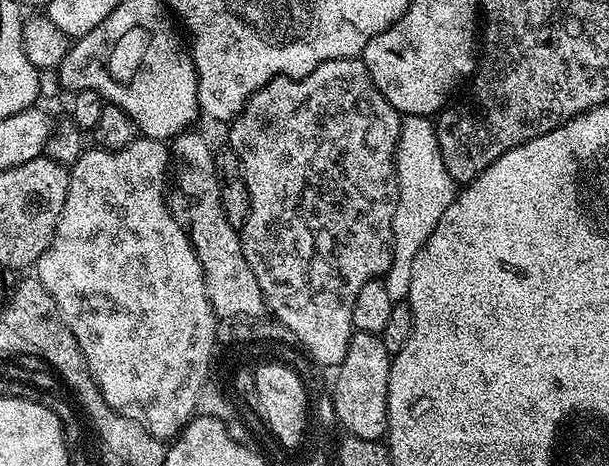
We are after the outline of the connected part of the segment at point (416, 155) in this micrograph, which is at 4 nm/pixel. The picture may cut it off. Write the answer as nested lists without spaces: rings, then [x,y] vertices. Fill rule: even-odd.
[[[408,116],[402,121],[398,135],[398,149],[394,152],[394,173],[398,179],[398,201],[396,214],[392,218],[394,235],[394,257],[392,266],[386,271],[384,283],[388,294],[396,302],[410,295],[412,286],[412,262],[416,254],[428,242],[428,238],[444,218],[444,210],[452,206],[456,198],[456,185],[444,158],[440,154],[438,130],[433,119],[424,116]]]

